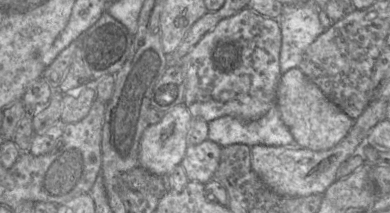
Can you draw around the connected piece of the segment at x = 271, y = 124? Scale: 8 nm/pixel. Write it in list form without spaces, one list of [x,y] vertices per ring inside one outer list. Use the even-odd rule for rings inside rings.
[[[272,107],[263,117],[252,122],[222,116],[208,122],[208,140],[221,147],[233,144],[295,147],[291,132],[283,123],[279,110]]]

